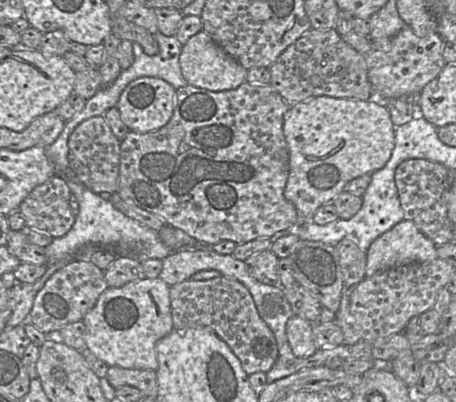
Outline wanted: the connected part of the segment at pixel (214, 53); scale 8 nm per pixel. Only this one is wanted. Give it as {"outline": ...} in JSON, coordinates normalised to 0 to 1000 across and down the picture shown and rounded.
{"outline":[[[445,72],[399,117],[395,164],[412,209],[461,226],[515,221],[539,201],[542,172],[496,132]]]}

